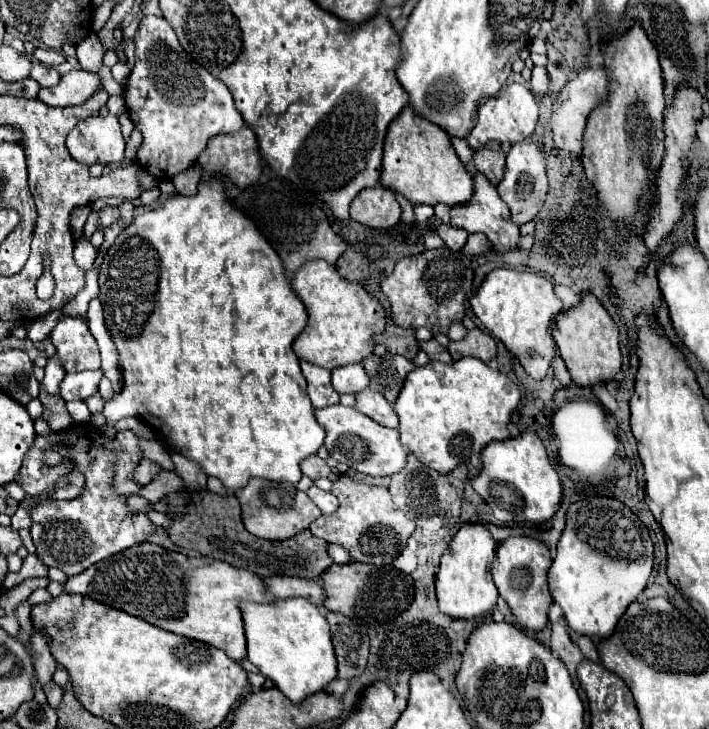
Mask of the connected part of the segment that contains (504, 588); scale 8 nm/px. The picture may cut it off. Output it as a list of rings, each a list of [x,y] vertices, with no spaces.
[[[510,537],[498,545],[496,561],[492,563],[492,577],[500,591],[500,597],[508,603],[516,623],[528,631],[542,631],[548,623],[548,609],[552,597],[546,583],[546,573],[552,565],[550,551],[544,543],[530,537]]]

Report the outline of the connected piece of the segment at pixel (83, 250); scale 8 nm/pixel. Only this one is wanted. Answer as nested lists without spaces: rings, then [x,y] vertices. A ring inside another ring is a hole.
[[[80,237],[76,239],[76,249],[74,249],[74,259],[78,263],[78,267],[82,267],[84,271],[88,271],[96,259],[96,253],[98,249],[86,239],[86,237]]]

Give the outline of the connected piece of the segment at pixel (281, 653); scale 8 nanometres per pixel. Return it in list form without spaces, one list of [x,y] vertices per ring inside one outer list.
[[[302,597],[276,601],[270,605],[242,603],[248,659],[292,701],[300,703],[336,679],[338,661],[330,637],[330,627],[318,607]]]

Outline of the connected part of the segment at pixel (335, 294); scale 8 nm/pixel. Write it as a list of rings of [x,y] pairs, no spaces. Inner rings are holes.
[[[308,261],[294,273],[290,285],[308,311],[308,323],[292,345],[298,359],[318,367],[336,369],[348,363],[360,363],[372,353],[372,335],[382,333],[386,325],[384,307],[358,283],[342,279],[336,267],[326,261]]]

